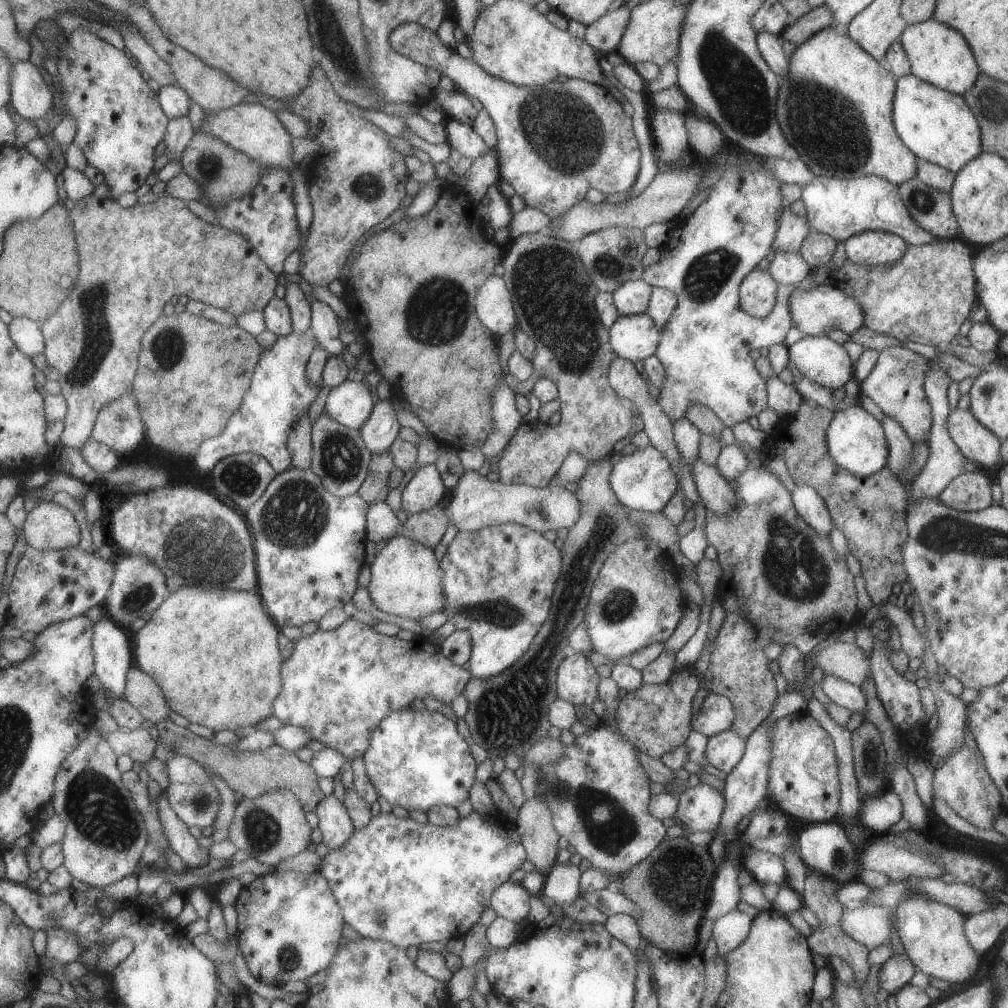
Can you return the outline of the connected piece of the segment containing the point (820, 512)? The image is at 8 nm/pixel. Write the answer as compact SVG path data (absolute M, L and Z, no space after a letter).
M795 483L790 498L798 516L806 524L817 533L828 536L834 525L819 494L811 486Z

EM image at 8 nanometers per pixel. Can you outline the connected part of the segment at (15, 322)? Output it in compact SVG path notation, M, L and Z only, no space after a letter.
M24 317L12 318L7 324L8 336L15 347L29 359L42 354L44 343L40 334L40 324Z

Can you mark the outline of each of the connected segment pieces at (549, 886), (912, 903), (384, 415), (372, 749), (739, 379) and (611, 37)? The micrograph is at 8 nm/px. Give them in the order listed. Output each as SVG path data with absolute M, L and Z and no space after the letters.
M569 861L565 864L554 864L554 868L545 875L540 893L555 901L557 905L569 906L580 897L579 880L580 872L577 866Z
M910 893L896 908L897 934L905 955L916 971L923 972L927 977L937 978L954 984L969 983L975 978L982 964L964 936L965 916L949 906L931 901L922 895Z
M375 400L372 412L358 429L365 449L373 454L387 451L398 436L400 425L389 400Z
M408 707L391 712L371 730L368 748L363 752L365 775L371 783L377 797L383 798L391 807L399 806L427 813L435 806L449 806L455 809L468 798L469 788L475 782L477 764L471 758L469 746L456 730L456 723L440 713L414 710Z
M728 147L727 149L721 150L716 153L713 157L700 158L703 162L702 168L704 169L703 177L707 174L718 171L720 175L717 177L712 184L709 186L710 191L707 198L695 208L695 211L689 216L685 217L680 221L675 222L670 234L668 235L668 244L663 246L663 252L659 249L659 260L655 264L645 267L643 270L643 275L641 279L649 284L651 287L664 287L665 289L671 290L677 296L677 305L675 309L671 312L671 315L667 318L664 326L659 328L660 340L658 341L655 357L661 362L665 372L665 378L663 380L662 388L659 394L659 404L662 409L661 416L669 419L671 422L676 419L681 419L684 417L685 412L699 404L701 406L708 407L715 415L716 418L726 427L733 427L735 424L747 421L748 418L754 416L757 417L766 407L766 380L763 379L758 371L755 369L754 361L748 356L752 349L761 348L769 349L771 346L782 344L784 342L785 336L790 328L794 326L791 321L791 316L789 313L788 300L795 289L794 285L778 285L776 287L775 301L773 310L765 318L751 317L749 314L743 312L743 310L738 306L738 285L743 281L743 278L754 270L758 263L765 257L770 257L775 251L774 239L778 228L778 221L781 212L784 210L785 201L783 200L780 192L781 183L777 182L763 167L760 163L759 158L753 156L755 159L751 159L750 163L741 163L740 159L743 159L746 154Z
M624 2L619 8L604 13L592 24L585 26L583 40L601 55L607 56L610 53L616 53L630 15L631 12Z

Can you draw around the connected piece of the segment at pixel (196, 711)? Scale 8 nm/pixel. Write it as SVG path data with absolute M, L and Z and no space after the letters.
M183 586L175 590L173 594L169 592L167 598L161 602L161 605L151 613L151 618L133 634L133 660L138 670L147 674L157 684L158 690L162 693L166 706L175 714L183 717L189 723L211 728L212 731L218 730L234 731L242 729L251 731L253 726L259 721L272 715L271 702L279 693L281 687L280 665L282 658L279 658L279 648L276 642L279 628L276 627L273 620L267 615L264 605L257 592L235 591L231 589L208 589Z

